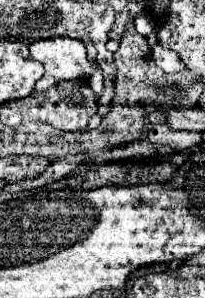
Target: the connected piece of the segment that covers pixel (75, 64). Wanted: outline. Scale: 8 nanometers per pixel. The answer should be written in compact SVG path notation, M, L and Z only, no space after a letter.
M70 37L34 41L30 43L30 55L46 67L44 77L36 83L36 91L46 91L62 81L92 77L94 71L100 69L96 61L88 59L84 43Z

